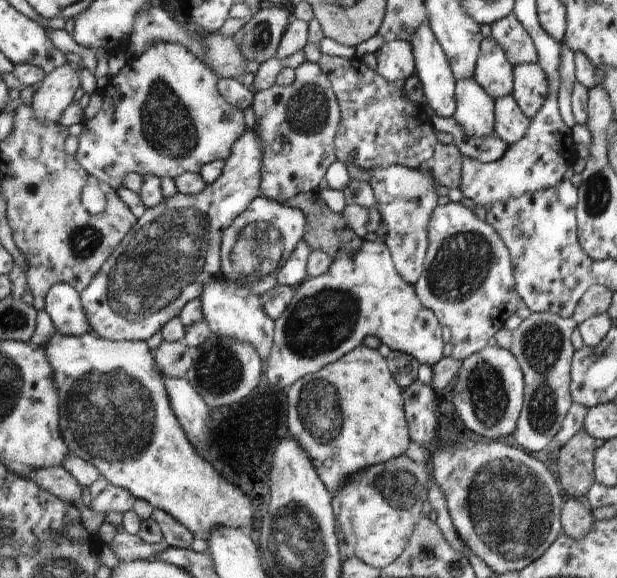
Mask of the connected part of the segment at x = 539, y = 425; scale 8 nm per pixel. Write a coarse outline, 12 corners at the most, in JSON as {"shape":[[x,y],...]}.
{"shape":[[531,313],[509,351],[524,377],[512,441],[540,452],[573,400],[573,319]]}

